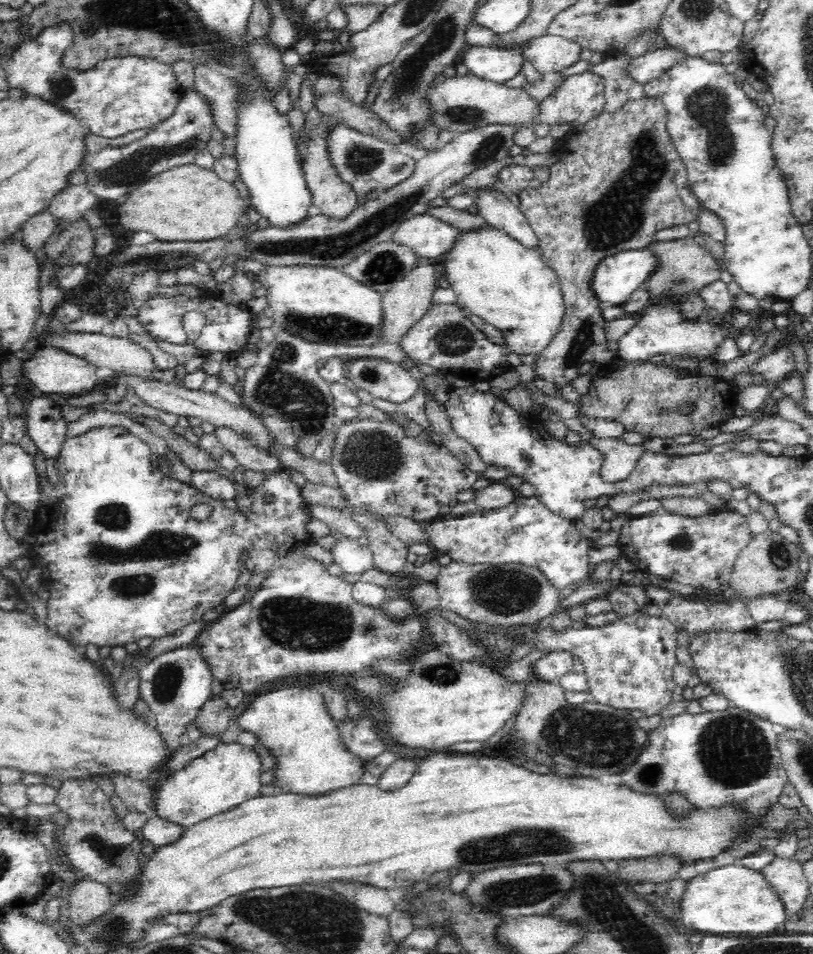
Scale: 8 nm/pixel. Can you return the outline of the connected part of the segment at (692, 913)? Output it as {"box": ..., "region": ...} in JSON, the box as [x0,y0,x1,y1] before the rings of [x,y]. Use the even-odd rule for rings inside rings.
{"box":[680,862,790,934],"region":[[[736,862],[692,878],[682,898],[680,918],[684,926],[708,934],[768,934],[784,928],[790,920],[780,896],[774,892],[766,876]]]}

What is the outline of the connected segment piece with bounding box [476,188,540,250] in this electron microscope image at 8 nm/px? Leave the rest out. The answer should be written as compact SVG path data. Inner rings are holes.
M490 188L488 192L478 196L476 206L480 208L480 214L490 222L490 228L496 228L498 232L508 234L526 250L540 246L538 234L534 232L530 222L524 218L524 214L520 214L516 204L508 200L506 194L500 194L498 190Z

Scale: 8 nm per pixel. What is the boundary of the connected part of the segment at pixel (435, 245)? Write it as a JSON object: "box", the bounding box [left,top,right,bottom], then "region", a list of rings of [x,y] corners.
{"box":[394,212,464,260],"region":[[[424,212],[402,222],[394,234],[394,242],[410,246],[416,254],[432,260],[442,254],[450,254],[462,240],[462,234],[464,232],[460,228]]]}

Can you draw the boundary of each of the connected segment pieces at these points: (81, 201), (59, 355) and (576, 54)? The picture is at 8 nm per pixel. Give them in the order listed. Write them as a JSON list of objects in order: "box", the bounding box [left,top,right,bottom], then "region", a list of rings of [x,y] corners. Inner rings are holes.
[{"box":[48,184,100,220],"region":[[[68,184],[52,196],[48,208],[56,218],[74,220],[74,218],[84,218],[86,210],[98,206],[98,202],[100,202],[98,196],[90,192],[84,184]]]},{"box":[24,348,100,398],"region":[[[40,348],[34,356],[30,356],[24,362],[24,374],[44,392],[44,394],[72,394],[72,398],[90,394],[92,390],[98,388],[100,380],[96,376],[96,368],[94,364],[90,364],[88,360],[62,352],[62,350],[54,350],[54,348]]]},{"box":[524,34,584,74],"region":[[[548,34],[544,38],[538,38],[532,46],[524,50],[524,60],[532,64],[540,74],[562,72],[580,62],[582,52],[584,50],[576,42],[568,42],[562,36]]]}]

